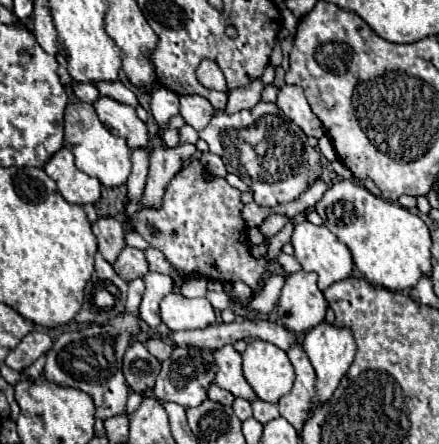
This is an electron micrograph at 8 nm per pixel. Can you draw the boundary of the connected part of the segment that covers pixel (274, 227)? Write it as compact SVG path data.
M276 214L276 216L268 216L268 218L264 220L264 224L260 226L260 230L262 230L264 236L270 240L274 234L280 232L280 228L282 228L286 222L288 222L286 216L280 216L280 214Z

